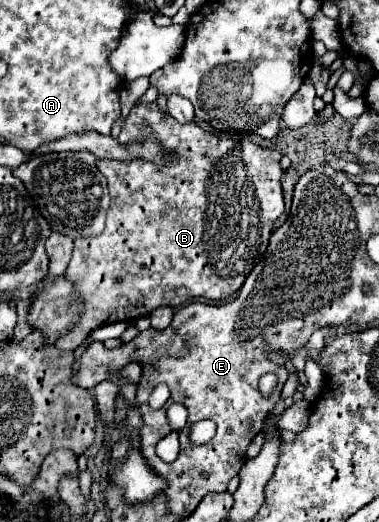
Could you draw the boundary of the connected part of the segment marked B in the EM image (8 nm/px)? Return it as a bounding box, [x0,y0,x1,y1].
[54,103,284,351]

